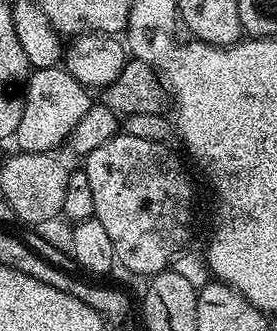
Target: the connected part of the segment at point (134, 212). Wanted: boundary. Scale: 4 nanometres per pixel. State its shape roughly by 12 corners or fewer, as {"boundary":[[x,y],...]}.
{"boundary":[[118,133],[83,169],[118,264],[186,246],[193,183],[164,143]]}

